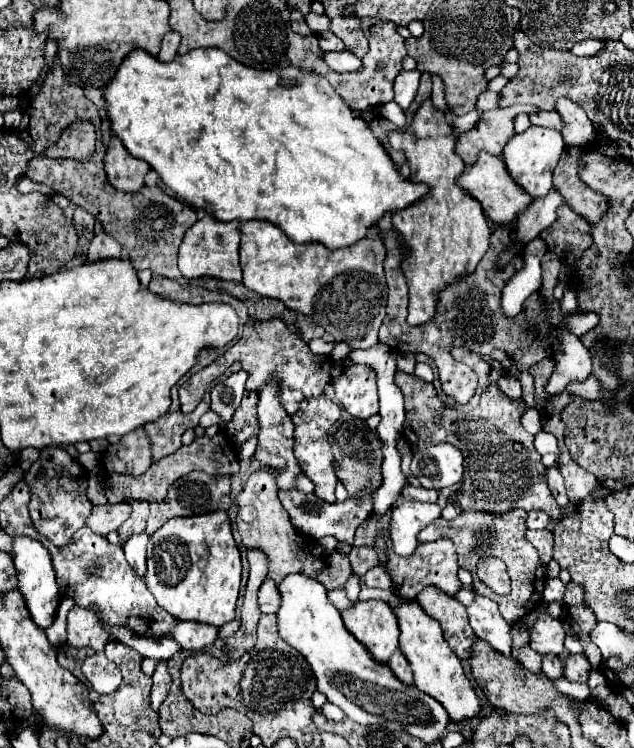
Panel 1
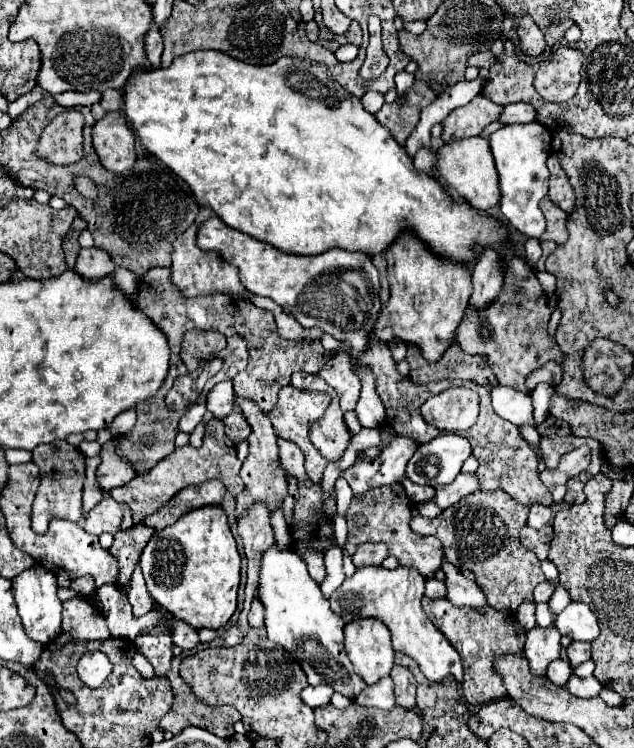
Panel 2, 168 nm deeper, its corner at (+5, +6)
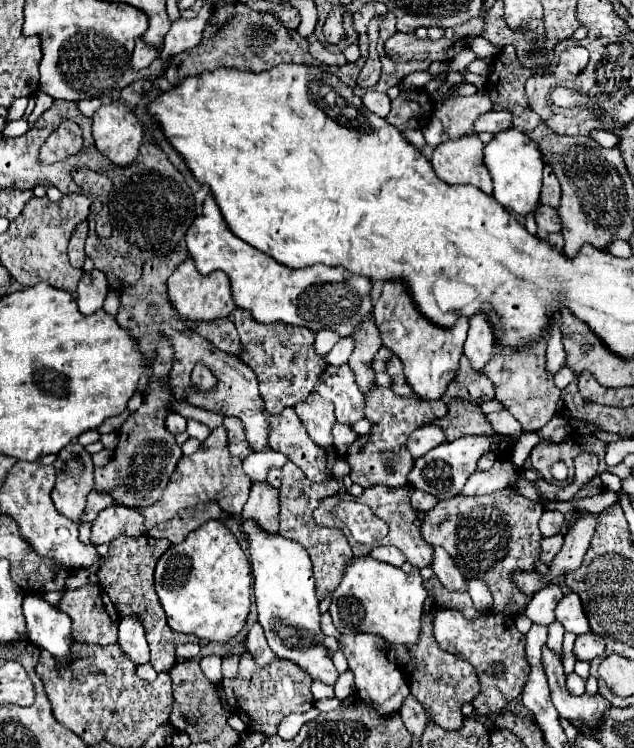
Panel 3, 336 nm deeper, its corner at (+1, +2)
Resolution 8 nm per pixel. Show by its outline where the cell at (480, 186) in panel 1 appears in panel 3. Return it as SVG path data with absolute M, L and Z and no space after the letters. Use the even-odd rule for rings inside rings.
M476 134L458 140L446 140L432 152L432 168L446 184L472 184L486 194L492 194L490 174L482 162L484 144Z

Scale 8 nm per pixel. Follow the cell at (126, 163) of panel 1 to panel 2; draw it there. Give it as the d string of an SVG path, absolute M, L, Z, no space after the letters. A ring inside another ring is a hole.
M108 112L102 120L98 120L92 130L92 140L100 164L108 172L124 174L134 166L136 138L120 112Z

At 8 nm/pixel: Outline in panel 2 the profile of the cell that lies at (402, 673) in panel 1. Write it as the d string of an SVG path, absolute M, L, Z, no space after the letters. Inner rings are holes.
M396 664L390 670L390 678L394 682L394 696L396 696L396 704L412 710L416 706L416 682L412 676L412 670L408 670L408 666L400 666Z

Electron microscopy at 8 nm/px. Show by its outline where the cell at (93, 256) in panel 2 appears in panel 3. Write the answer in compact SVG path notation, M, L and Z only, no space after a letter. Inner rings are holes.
M100 270L86 272L84 278L78 282L78 290L76 290L76 302L80 312L94 314L96 310L100 310L106 294L108 294L106 276Z

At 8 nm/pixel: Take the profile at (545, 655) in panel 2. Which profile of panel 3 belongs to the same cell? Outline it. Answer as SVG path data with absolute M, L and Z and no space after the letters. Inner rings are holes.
M546 646L542 648L542 664L544 664L544 672L548 676L552 702L556 706L558 714L562 718L574 722L574 726L580 732L584 732L584 730L594 732L602 724L604 712L610 710L612 704L608 700L604 700L600 694L594 694L594 698L576 698L576 696L568 694L566 682L564 682L564 672L562 672L562 662Z

